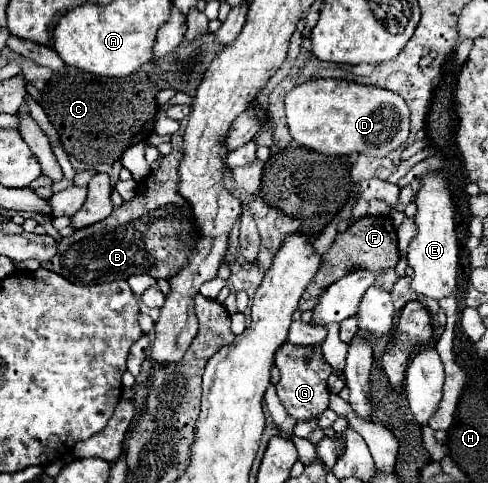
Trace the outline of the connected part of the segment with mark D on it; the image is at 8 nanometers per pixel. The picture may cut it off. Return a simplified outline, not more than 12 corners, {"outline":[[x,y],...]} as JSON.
{"outline":[[335,78],[285,98],[293,140],[385,156],[409,136],[399,94]]}

